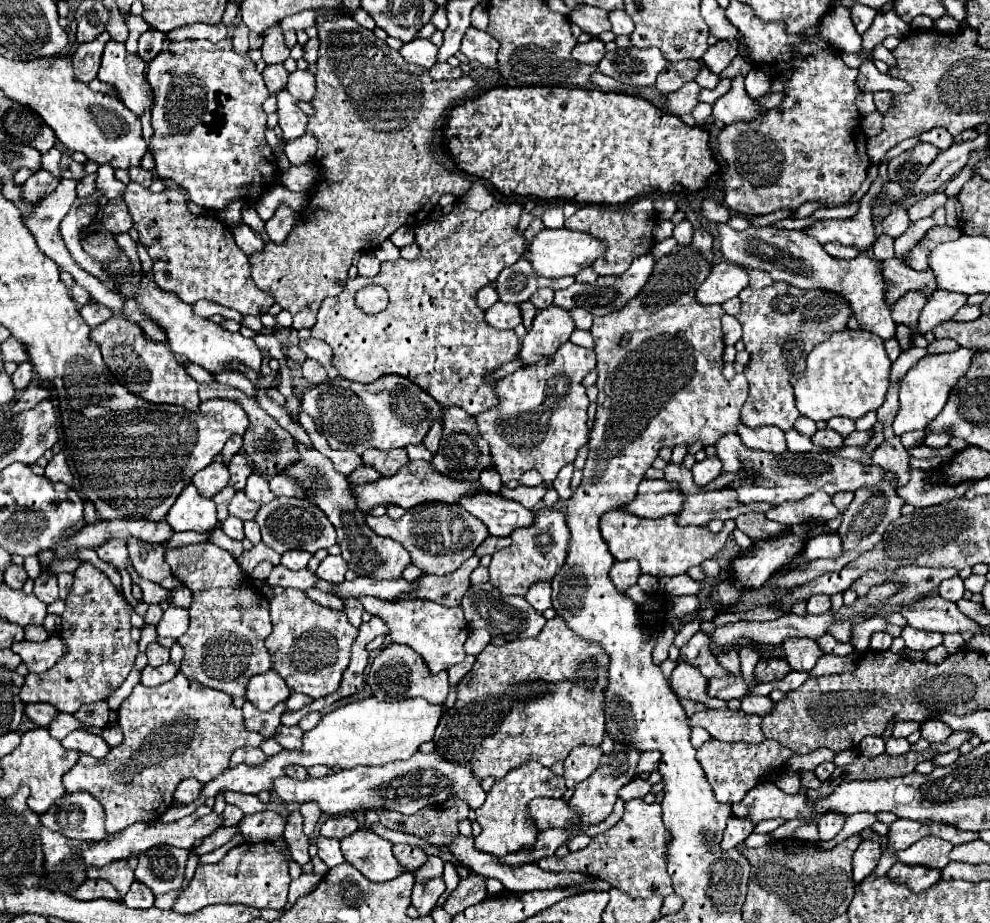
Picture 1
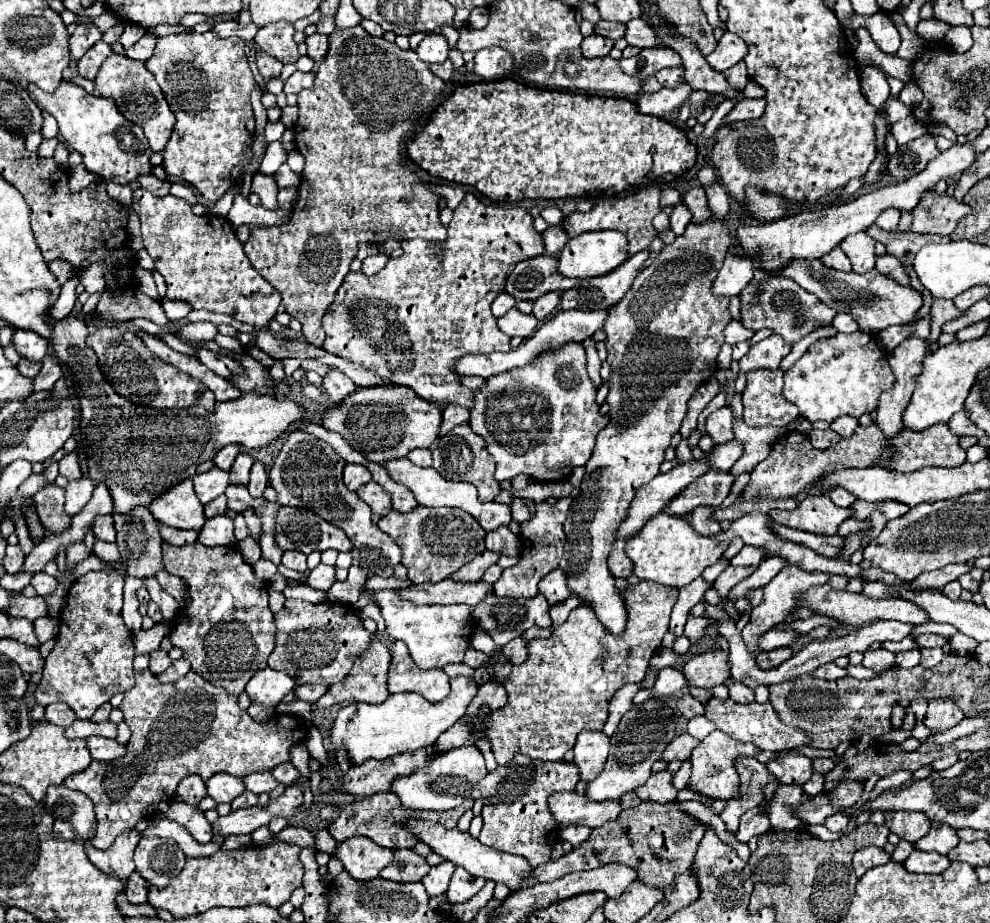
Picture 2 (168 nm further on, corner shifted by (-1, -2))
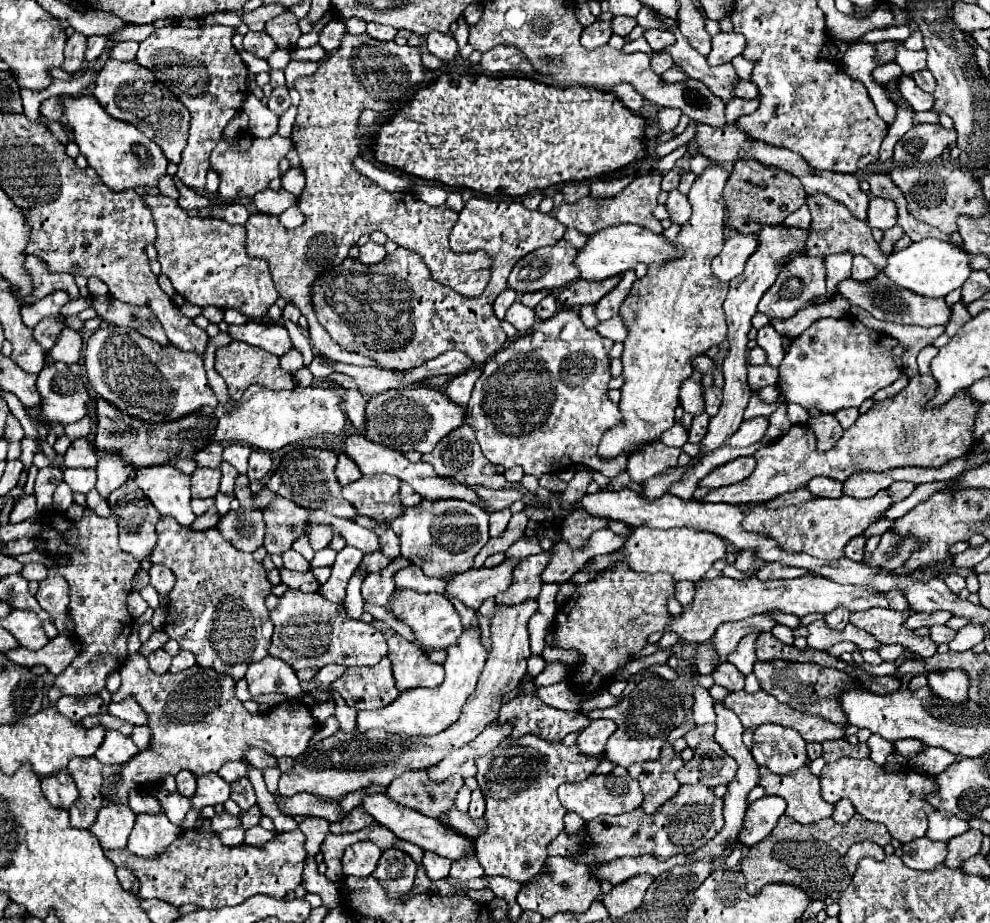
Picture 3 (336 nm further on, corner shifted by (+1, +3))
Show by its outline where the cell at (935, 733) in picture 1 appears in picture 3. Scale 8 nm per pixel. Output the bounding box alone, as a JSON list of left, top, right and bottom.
[929,670,969,702]

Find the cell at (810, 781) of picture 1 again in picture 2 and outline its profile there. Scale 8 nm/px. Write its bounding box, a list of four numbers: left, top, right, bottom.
[767,753,813,785]

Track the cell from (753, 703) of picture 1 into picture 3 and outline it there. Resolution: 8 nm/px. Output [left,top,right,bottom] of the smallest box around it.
[713,662,743,692]

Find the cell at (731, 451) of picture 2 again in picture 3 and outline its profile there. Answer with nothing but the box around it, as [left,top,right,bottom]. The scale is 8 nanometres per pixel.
[729,418,769,448]

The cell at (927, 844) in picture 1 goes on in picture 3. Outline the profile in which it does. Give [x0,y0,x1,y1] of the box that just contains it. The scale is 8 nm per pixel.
[927,810,969,842]

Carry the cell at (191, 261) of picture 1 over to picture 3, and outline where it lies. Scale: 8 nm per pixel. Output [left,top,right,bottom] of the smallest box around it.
[143,194,279,320]

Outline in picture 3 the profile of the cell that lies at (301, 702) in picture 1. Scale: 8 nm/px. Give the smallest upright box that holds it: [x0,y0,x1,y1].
[313,666,347,686]

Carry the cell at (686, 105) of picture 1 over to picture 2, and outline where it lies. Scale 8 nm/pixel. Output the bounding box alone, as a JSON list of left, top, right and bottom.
[637,83,693,117]

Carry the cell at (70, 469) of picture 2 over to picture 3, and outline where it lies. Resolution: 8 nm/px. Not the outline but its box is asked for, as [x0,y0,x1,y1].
[65,438,99,468]

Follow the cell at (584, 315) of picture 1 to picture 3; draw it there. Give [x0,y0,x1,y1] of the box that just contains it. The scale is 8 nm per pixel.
[597,316,627,342]

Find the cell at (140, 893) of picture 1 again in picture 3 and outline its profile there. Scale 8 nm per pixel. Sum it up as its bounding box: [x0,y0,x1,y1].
[117,868,139,892]

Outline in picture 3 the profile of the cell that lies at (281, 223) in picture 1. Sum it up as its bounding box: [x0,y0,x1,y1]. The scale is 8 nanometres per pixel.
[211,134,293,202]

